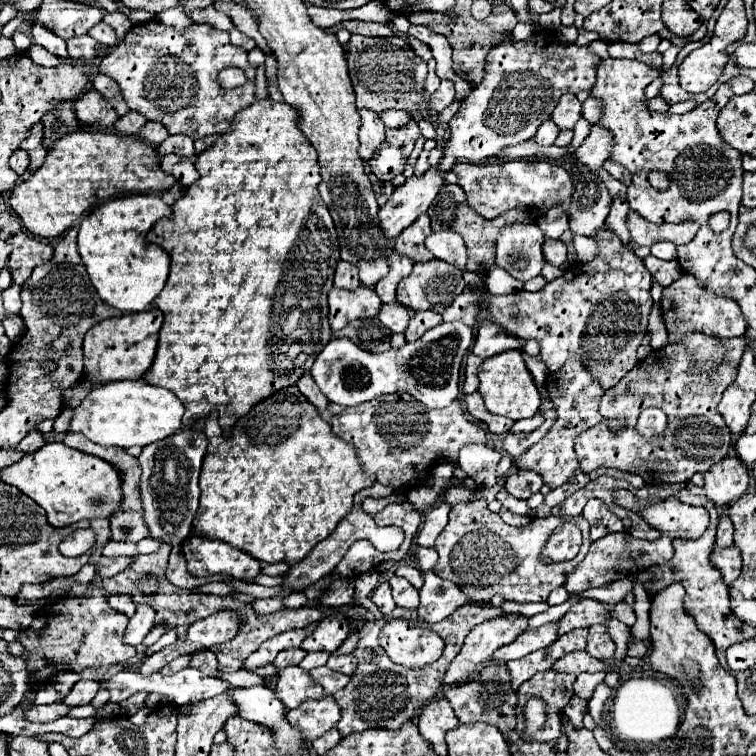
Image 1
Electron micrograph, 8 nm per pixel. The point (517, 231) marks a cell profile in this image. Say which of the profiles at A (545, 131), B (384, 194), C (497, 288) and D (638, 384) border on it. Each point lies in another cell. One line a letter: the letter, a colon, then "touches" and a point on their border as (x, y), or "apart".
A: apart
B: apart
C: touches (509, 273)
D: apart

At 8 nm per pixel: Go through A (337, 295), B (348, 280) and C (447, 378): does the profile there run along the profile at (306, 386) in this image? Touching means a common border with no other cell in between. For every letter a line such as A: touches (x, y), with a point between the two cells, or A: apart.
A: apart
B: apart
C: touches (317, 386)

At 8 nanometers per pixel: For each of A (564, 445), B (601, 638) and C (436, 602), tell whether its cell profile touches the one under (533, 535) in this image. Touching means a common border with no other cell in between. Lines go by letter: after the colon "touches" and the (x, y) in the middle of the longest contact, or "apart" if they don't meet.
A: apart
B: apart
C: touches (455, 584)

